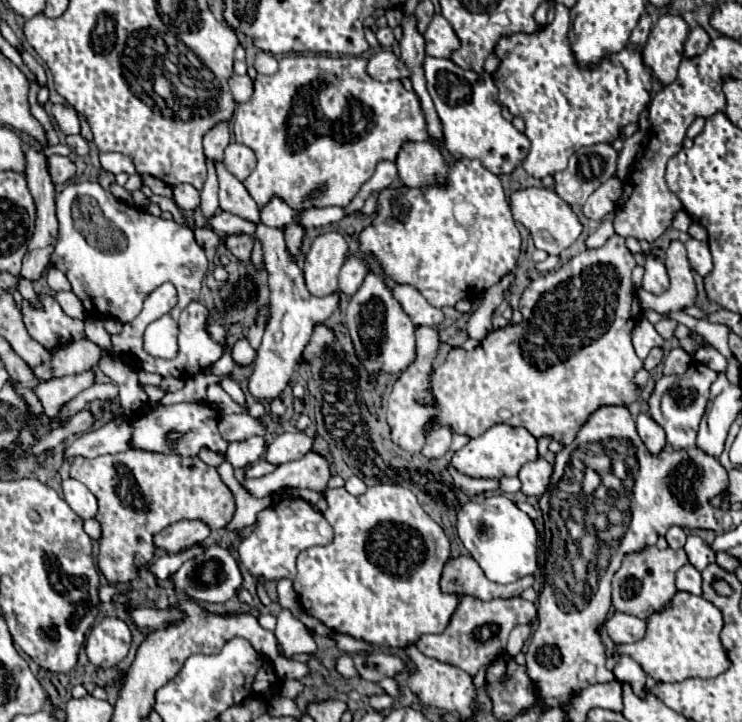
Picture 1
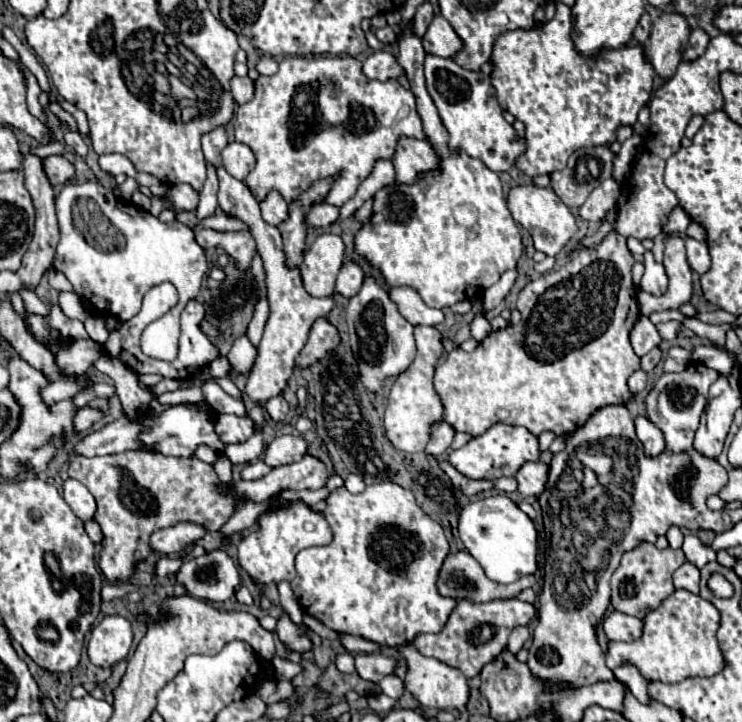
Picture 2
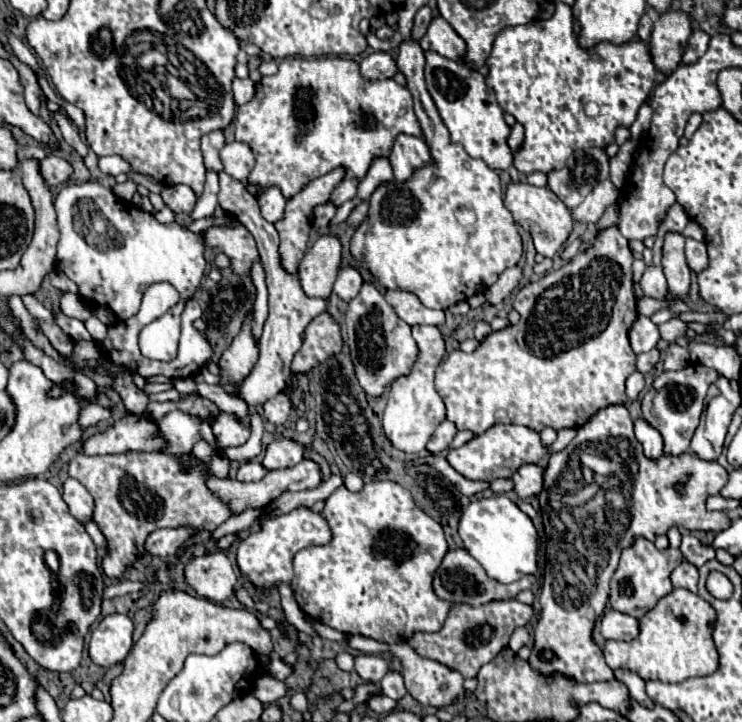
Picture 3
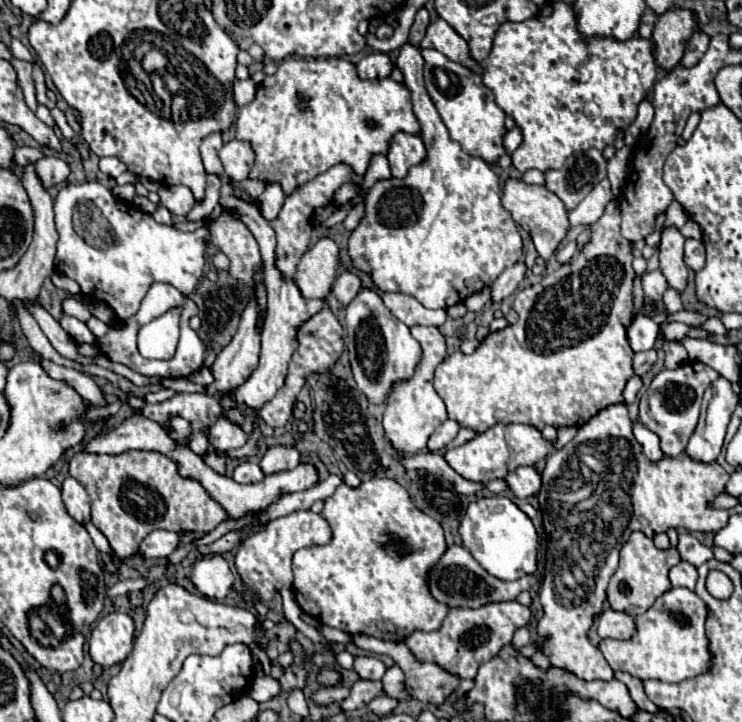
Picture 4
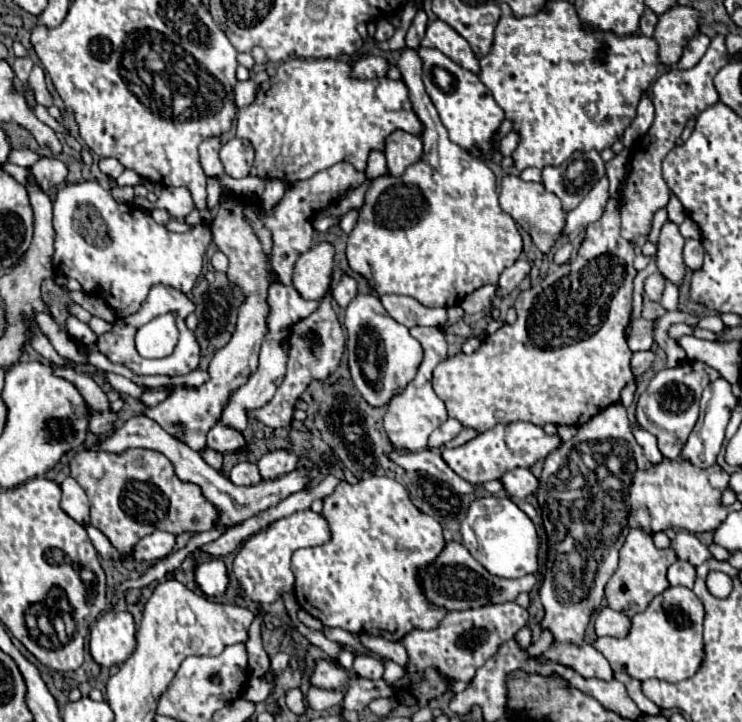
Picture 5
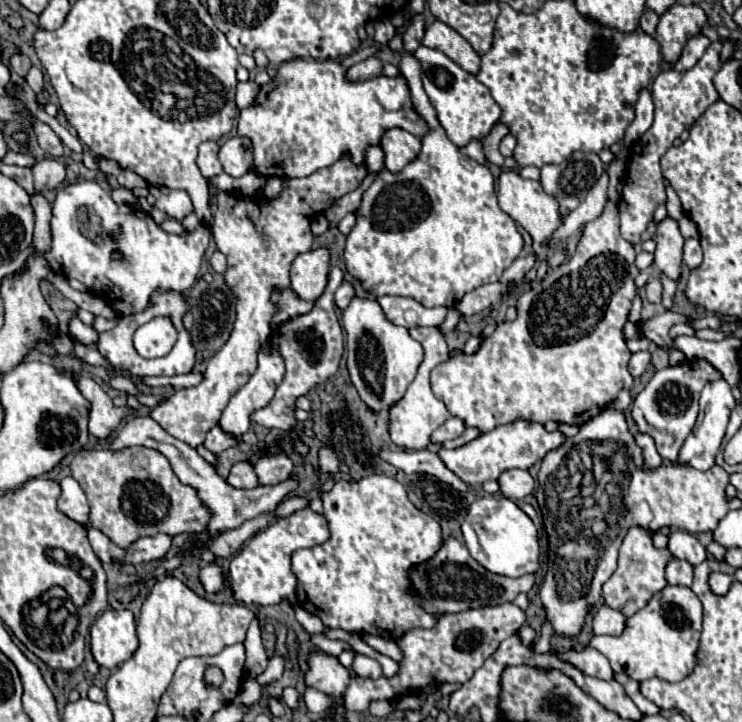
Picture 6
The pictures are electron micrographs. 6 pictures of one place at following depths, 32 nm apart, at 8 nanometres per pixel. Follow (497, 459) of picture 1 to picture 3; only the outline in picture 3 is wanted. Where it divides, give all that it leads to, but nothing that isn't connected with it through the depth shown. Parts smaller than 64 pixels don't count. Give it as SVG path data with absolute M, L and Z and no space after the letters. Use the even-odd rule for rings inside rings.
M494 424L490 430L486 430L480 436L474 436L470 442L466 442L458 450L448 452L448 462L454 470L458 470L462 476L470 480L486 480L492 482L496 478L510 478L522 464L538 462L548 450L542 446L540 436L534 434L534 430L526 426L506 426L506 424Z

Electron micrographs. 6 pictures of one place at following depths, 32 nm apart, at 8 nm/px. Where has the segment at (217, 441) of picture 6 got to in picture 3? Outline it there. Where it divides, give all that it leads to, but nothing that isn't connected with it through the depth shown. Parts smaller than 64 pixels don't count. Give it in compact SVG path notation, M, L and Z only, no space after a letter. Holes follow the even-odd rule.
M218 414L212 426L222 450L228 446L240 446L250 436L250 428L246 426L246 422L234 418L232 414Z

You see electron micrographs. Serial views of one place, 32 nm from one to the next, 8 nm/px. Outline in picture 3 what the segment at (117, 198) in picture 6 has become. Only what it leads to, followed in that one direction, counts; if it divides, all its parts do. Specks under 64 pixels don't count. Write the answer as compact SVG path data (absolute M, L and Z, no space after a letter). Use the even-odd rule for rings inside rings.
M128 178L124 184L116 184L116 186L114 186L114 192L116 192L118 198L130 202L130 200L132 200L132 194L136 192L136 182Z

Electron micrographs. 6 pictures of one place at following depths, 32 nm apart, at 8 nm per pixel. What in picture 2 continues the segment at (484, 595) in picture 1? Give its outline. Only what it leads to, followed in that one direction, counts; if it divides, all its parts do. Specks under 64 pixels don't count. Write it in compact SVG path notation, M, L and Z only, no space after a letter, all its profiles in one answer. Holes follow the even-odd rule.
M450 554L438 576L438 590L442 596L452 596L456 600L468 598L472 602L488 602L496 598L516 598L524 588L534 584L534 576L520 578L512 584L498 584L484 576L482 566L468 554Z

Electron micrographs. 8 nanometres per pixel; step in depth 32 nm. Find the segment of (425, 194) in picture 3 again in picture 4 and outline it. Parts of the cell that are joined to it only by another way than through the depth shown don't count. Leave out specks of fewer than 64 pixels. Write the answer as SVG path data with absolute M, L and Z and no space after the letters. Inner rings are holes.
M406 42L400 48L396 68L404 74L404 84L412 92L414 114L422 126L422 138L428 150L426 162L412 166L404 180L380 180L366 196L366 216L348 240L348 254L354 268L372 276L382 292L404 292L418 298L426 308L450 308L474 292L480 292L522 256L522 238L512 214L502 206L502 190L498 176L482 158L468 156L458 142L452 142L440 114L424 86L424 58L420 46Z

